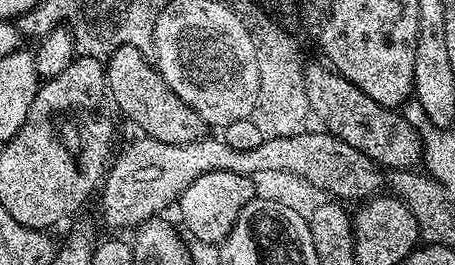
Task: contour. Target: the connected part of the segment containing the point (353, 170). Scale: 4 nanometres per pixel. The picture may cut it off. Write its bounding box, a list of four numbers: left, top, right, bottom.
[100,130,383,229]

